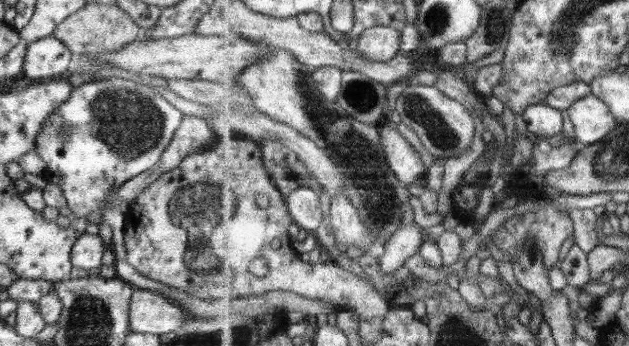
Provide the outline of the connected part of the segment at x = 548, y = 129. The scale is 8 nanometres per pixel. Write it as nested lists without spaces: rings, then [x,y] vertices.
[[[548,103],[530,106],[524,113],[524,119],[528,123],[528,129],[540,139],[562,133],[566,123],[565,111]]]

